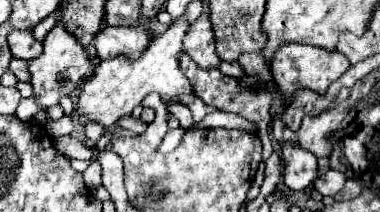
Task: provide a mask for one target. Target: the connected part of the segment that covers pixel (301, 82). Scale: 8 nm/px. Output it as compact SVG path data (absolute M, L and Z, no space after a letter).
M289 43L289 45L279 47L273 61L271 61L271 73L273 73L273 79L279 87L279 91L283 93L285 105L291 103L295 91L299 91L299 89L311 89L319 95L325 95L327 87L333 81L337 81L349 67L351 67L351 63L337 51L329 53L329 51L323 51L319 47L297 45L297 43Z

